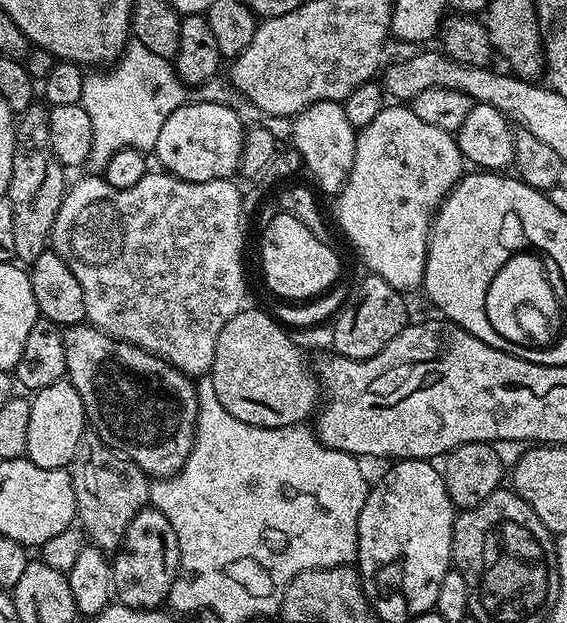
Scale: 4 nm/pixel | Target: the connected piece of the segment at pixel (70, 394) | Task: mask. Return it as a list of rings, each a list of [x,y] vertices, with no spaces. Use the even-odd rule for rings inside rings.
[[[65,379],[58,383],[50,383],[50,387],[42,387],[31,394],[30,427],[26,431],[26,456],[28,460],[38,463],[38,467],[47,469],[68,469],[82,448],[86,433],[86,418],[82,407],[82,395],[73,387],[72,382]]]

